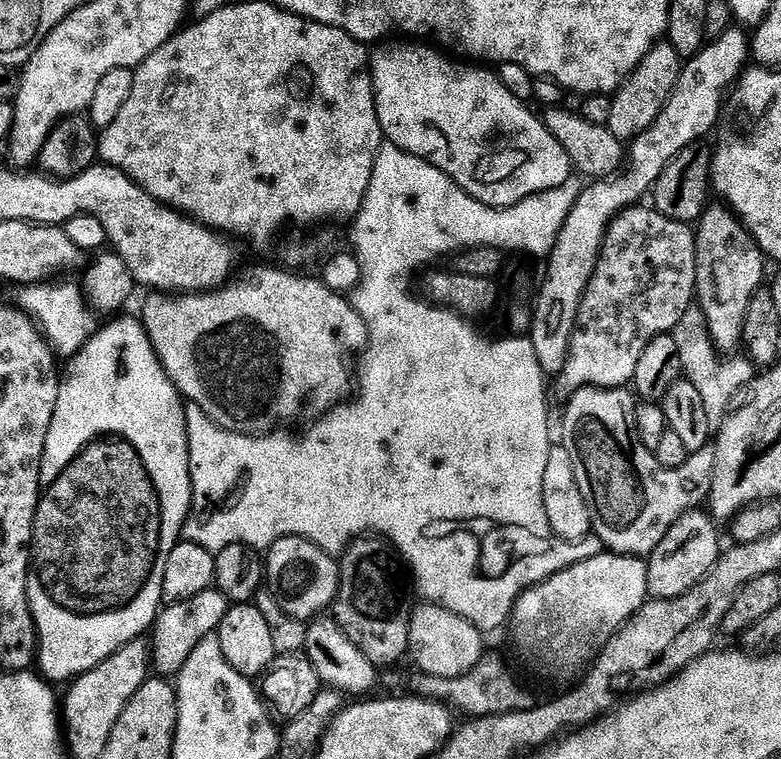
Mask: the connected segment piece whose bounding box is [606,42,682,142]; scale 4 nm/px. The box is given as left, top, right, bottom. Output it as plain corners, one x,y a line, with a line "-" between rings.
669,42
657,43
642,58
642,62
625,80
621,88
615,93
612,99
612,110
610,122
606,125
615,136
625,142
631,142
643,132
662,114
664,107
676,88
680,78
682,57
680,51

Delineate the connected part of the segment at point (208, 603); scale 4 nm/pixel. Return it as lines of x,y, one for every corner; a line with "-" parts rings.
209,590
202,594
194,594
194,598
183,600
177,604
161,607
160,615
150,629
151,655
154,657
154,668
161,677
175,677
186,666
186,658
194,651
194,646
202,642
202,638
213,635
219,629
222,618
226,618
230,602
219,590

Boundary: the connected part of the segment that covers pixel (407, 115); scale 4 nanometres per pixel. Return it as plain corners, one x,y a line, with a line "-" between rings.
384,42
373,51
370,56
370,67
372,70
372,89
376,95
376,109
378,110
378,122
380,128
384,131
387,143
398,146
426,162
430,162
438,170
442,170
448,176
452,177
457,186
466,194
470,194
478,202
482,202
491,208
513,208
518,202
522,202
531,196
537,196
539,192
545,192
551,188
562,188
567,180
573,179
574,165
571,157
568,156
564,147
558,143
550,134
550,130
544,124
539,115
536,116
528,109
529,105
523,100
514,98
510,90
500,80
495,71
487,72
487,67
477,66
472,62
461,62
435,47
429,46
424,42
400,42
404,44
392,44
393,42

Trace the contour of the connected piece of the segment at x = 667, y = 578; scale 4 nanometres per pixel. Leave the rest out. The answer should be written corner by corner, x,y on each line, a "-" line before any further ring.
704,510
690,511
678,518
678,522
674,522
666,538
658,542
658,546
647,559
648,595
651,599
669,600
685,596
716,569
716,563
722,555
720,532
716,527
717,521

